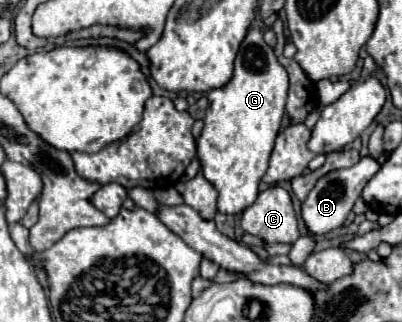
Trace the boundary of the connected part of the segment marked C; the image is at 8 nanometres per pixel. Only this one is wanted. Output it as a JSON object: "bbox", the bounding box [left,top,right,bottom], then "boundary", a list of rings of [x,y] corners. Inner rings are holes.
{"bbox":[242,186,300,244],"boundary":[[[280,186],[260,192],[256,202],[242,214],[242,228],[246,234],[258,236],[268,244],[292,244],[300,232],[290,194]]]}

